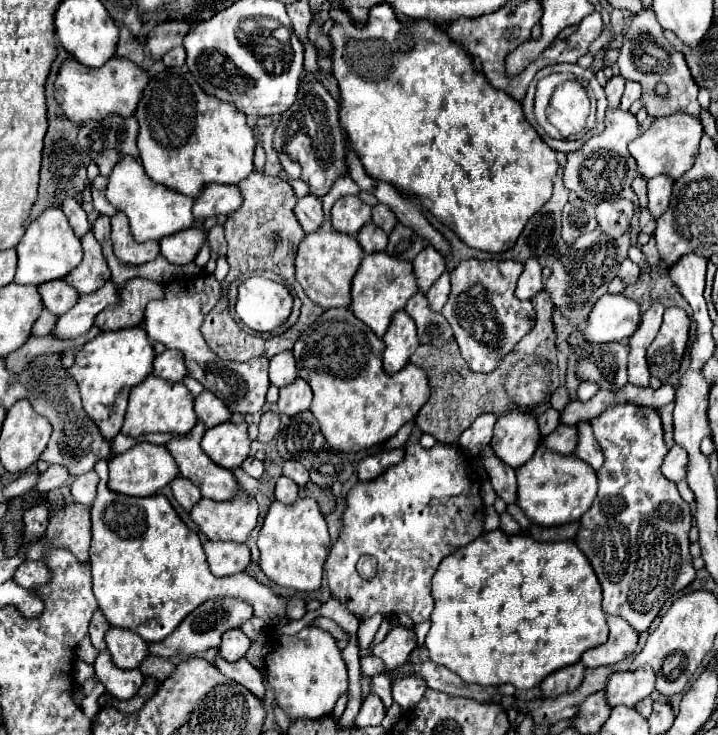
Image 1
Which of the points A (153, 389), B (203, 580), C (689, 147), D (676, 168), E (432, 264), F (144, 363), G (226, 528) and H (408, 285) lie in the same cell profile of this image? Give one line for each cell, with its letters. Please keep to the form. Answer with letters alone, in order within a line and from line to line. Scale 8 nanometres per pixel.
A
B
C D
E
F
G
H

